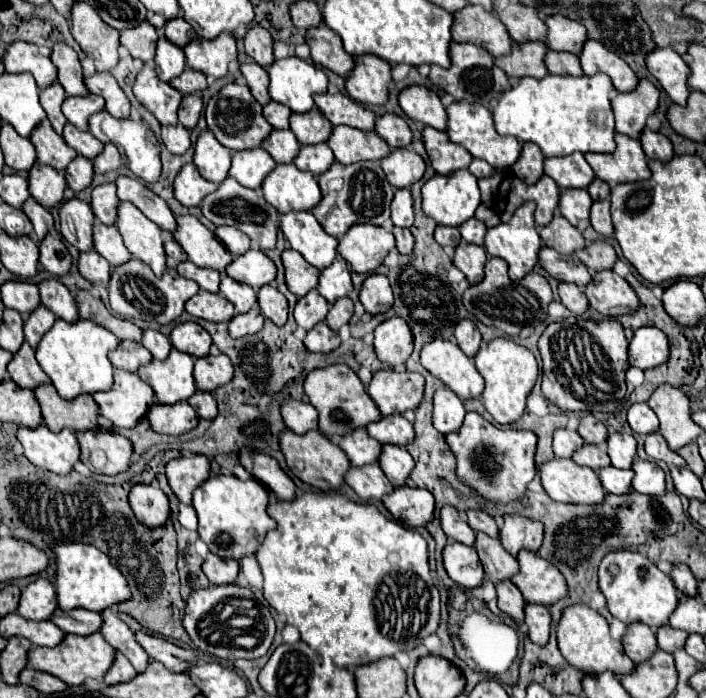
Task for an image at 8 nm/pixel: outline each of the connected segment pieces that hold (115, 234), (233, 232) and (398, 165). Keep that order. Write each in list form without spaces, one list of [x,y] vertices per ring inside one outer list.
[[[98,220],[94,222],[94,248],[100,256],[104,256],[108,260],[108,264],[112,268],[126,264],[132,258],[132,254],[126,250],[124,242],[120,240],[118,228],[100,224]]]
[[[218,226],[216,228],[216,238],[228,248],[232,256],[240,256],[250,250],[250,238],[244,236],[238,228],[228,228],[228,226]]]
[[[396,148],[396,150],[392,150],[390,156],[382,158],[380,162],[382,162],[382,170],[384,170],[388,182],[394,188],[408,188],[408,186],[412,186],[414,182],[418,182],[424,176],[424,170],[426,170],[424,160],[412,148]]]

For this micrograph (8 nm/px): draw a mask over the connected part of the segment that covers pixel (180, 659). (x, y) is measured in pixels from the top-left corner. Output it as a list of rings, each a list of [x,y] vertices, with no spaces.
[[[136,632],[136,640],[148,652],[148,656],[152,660],[162,662],[172,672],[186,672],[188,666],[192,662],[196,662],[192,650],[178,648],[176,644],[168,642],[162,636],[152,636],[152,634],[146,634],[146,632]]]

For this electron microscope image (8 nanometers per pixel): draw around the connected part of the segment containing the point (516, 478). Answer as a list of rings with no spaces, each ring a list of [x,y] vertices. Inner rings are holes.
[[[468,412],[464,426],[456,434],[446,436],[448,446],[456,456],[456,476],[462,484],[468,484],[476,494],[490,502],[514,502],[526,494],[528,482],[536,476],[536,444],[538,438],[528,430],[498,428],[484,420],[476,412]]]

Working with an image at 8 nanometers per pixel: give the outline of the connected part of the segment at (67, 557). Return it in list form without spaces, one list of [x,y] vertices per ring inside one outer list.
[[[48,544],[48,548],[56,556],[56,596],[58,608],[72,610],[72,608],[86,608],[92,612],[102,612],[104,608],[122,602],[130,596],[128,582],[124,580],[122,572],[114,568],[98,548],[90,544]]]

